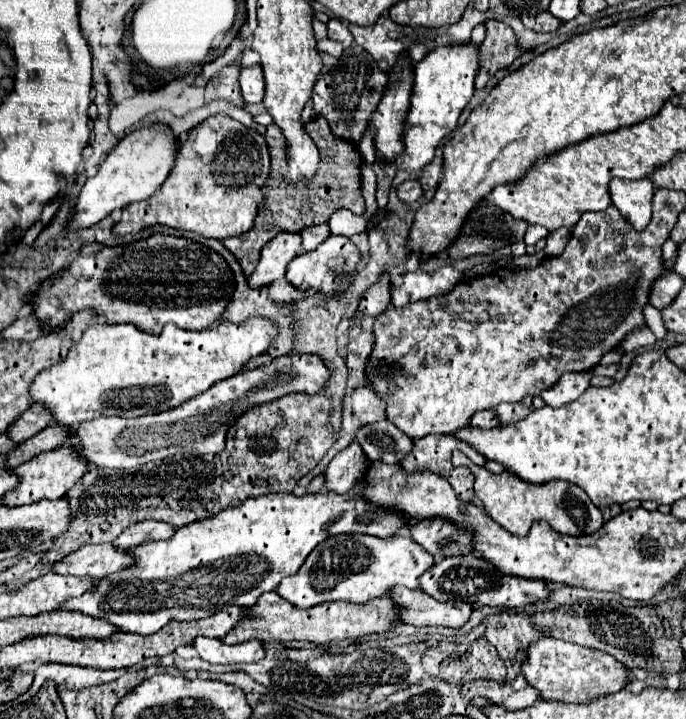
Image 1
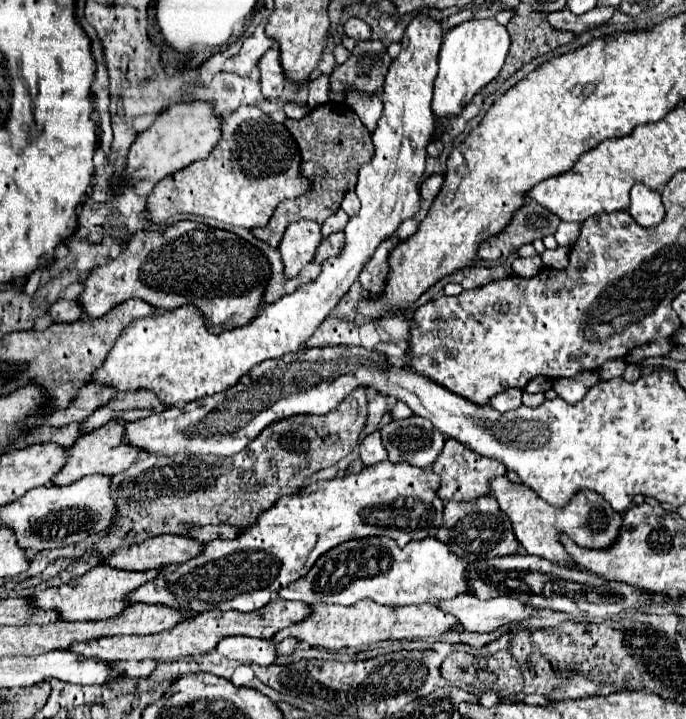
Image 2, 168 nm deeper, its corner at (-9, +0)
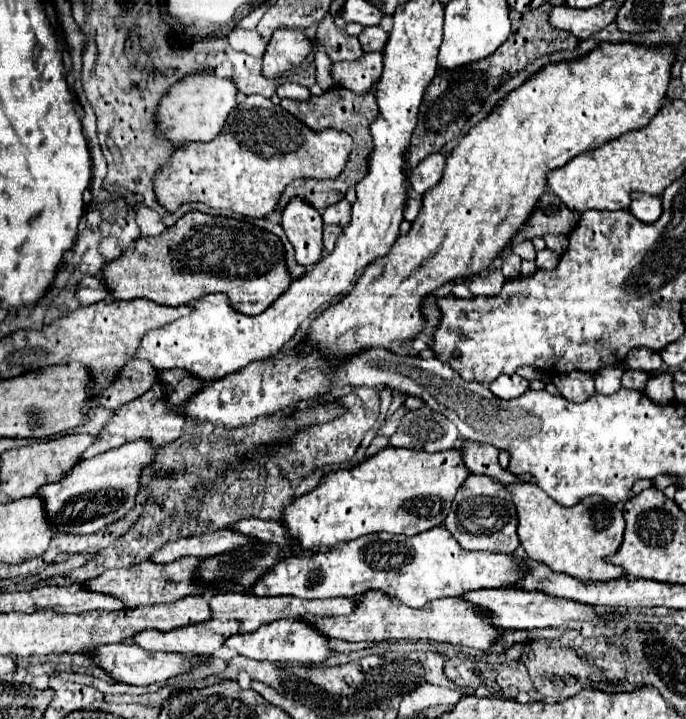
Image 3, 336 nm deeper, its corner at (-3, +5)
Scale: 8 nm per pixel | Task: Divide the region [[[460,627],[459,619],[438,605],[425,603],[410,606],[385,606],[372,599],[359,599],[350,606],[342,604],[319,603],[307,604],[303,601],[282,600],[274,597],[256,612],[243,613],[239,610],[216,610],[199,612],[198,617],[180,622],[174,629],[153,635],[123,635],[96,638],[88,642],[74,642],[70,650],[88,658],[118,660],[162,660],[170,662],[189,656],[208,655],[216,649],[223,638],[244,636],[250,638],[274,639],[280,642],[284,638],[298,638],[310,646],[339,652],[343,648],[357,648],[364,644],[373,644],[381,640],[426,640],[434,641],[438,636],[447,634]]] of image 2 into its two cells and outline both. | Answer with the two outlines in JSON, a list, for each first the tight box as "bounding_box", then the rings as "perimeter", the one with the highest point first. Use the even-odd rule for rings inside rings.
[{"bounding_box":[70,597,313,662],"perimeter":[[[274,597],[263,608],[256,612],[243,613],[239,610],[216,610],[208,612],[199,612],[198,617],[190,621],[180,622],[174,629],[165,630],[162,633],[153,635],[123,635],[115,637],[96,638],[88,642],[74,642],[70,650],[75,654],[86,655],[88,658],[106,659],[108,662],[117,662],[118,660],[162,660],[170,662],[179,658],[188,658],[189,656],[208,655],[209,652],[216,649],[216,646],[223,638],[244,636],[250,638],[274,639],[283,628],[289,625],[295,625],[295,622],[301,622],[310,617],[313,613],[311,605],[303,601],[282,600]]]},{"bounding_box":[274,599,460,652],"perimeter":[[[359,599],[350,606],[342,604],[319,603],[311,605],[313,613],[310,617],[295,625],[289,625],[275,634],[274,641],[280,642],[284,638],[298,638],[310,646],[325,649],[328,652],[339,652],[343,648],[357,648],[364,644],[373,644],[381,640],[426,640],[434,641],[438,636],[447,634],[460,627],[459,619],[438,605],[425,603],[410,606],[385,606],[372,599]]]}]

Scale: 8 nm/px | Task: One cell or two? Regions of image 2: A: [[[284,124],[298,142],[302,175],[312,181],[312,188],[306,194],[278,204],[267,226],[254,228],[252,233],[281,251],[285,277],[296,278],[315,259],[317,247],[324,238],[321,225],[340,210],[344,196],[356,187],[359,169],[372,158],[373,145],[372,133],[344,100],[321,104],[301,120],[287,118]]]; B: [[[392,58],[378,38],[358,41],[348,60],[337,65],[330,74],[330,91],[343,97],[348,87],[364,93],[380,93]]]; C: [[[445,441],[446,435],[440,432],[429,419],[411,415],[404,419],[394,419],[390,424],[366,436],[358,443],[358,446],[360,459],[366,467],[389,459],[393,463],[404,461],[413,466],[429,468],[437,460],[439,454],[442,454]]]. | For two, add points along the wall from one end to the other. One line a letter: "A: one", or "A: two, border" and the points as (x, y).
A: two, border (320, 225), (313, 219), (301, 218), (293, 221), (284, 230), (278, 247)
B: one
C: two, border (380, 429), (381, 443), (387, 452), (388, 458)

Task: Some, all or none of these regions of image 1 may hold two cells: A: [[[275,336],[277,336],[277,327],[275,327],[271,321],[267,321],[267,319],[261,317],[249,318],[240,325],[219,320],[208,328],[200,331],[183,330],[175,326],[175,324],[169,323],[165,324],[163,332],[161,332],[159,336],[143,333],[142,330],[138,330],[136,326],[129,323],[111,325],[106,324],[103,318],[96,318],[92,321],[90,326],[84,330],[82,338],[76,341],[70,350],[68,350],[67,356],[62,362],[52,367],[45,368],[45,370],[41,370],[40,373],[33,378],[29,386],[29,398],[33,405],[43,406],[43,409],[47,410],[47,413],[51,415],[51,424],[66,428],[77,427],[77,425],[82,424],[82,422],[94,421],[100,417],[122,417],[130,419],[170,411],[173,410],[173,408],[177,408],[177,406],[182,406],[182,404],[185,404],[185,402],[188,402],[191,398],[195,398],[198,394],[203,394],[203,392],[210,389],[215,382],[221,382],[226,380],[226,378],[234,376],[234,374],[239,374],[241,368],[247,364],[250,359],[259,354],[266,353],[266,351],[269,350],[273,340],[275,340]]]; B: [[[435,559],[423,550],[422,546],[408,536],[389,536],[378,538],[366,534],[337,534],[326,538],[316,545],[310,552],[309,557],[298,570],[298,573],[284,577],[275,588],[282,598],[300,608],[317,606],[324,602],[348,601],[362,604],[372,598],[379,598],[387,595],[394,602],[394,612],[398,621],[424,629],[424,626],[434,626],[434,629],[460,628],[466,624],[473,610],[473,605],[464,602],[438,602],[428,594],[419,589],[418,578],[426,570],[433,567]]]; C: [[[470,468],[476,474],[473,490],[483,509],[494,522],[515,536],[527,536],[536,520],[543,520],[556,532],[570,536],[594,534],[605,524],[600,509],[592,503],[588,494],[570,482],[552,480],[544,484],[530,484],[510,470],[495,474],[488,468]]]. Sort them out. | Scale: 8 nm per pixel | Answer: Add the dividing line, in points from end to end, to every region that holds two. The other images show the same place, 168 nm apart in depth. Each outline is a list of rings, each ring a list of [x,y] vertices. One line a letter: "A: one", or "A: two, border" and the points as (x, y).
A: one
B: two, border (418, 589), (411, 589), (396, 584), (387, 594)
C: one

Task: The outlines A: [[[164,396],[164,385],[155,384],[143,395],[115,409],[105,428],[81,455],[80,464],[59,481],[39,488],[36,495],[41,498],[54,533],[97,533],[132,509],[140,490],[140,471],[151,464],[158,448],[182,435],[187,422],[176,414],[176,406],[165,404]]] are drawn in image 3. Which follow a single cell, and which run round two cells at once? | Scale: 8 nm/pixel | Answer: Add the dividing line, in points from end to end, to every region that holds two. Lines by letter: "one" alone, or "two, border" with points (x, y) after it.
A: two, border (157, 448), (147, 440), (134, 440), (81, 460)

